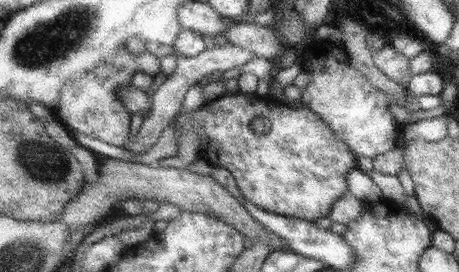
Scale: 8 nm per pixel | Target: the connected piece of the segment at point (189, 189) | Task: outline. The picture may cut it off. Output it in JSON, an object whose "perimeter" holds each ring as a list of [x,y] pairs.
{"perimeter":[[[101,158],[99,163],[99,175],[95,182],[85,182],[83,190],[78,196],[66,205],[64,212],[56,221],[67,224],[74,232],[81,230],[83,226],[91,225],[97,218],[107,219],[117,211],[117,207],[126,199],[158,200],[160,203],[170,203],[178,206],[182,211],[199,212],[216,217],[226,224],[233,226],[244,237],[252,241],[261,240],[271,244],[276,249],[290,249],[289,244],[278,235],[270,232],[262,226],[237,198],[234,198],[216,179],[210,175],[198,175],[188,168],[170,168],[162,166],[150,166],[144,163],[136,163],[112,158]]]}

